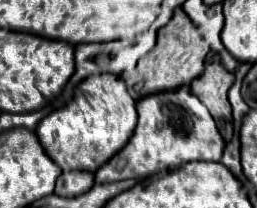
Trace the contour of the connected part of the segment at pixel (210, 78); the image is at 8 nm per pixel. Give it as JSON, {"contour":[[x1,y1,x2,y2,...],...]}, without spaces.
{"contour":[[212,56,206,60,206,68,198,80,192,82,194,94,206,104,206,108,212,108,214,118,222,122,222,134,226,140,232,138,232,108,228,102,228,88,232,86,232,74,220,76,226,68,222,66,218,56]]}

